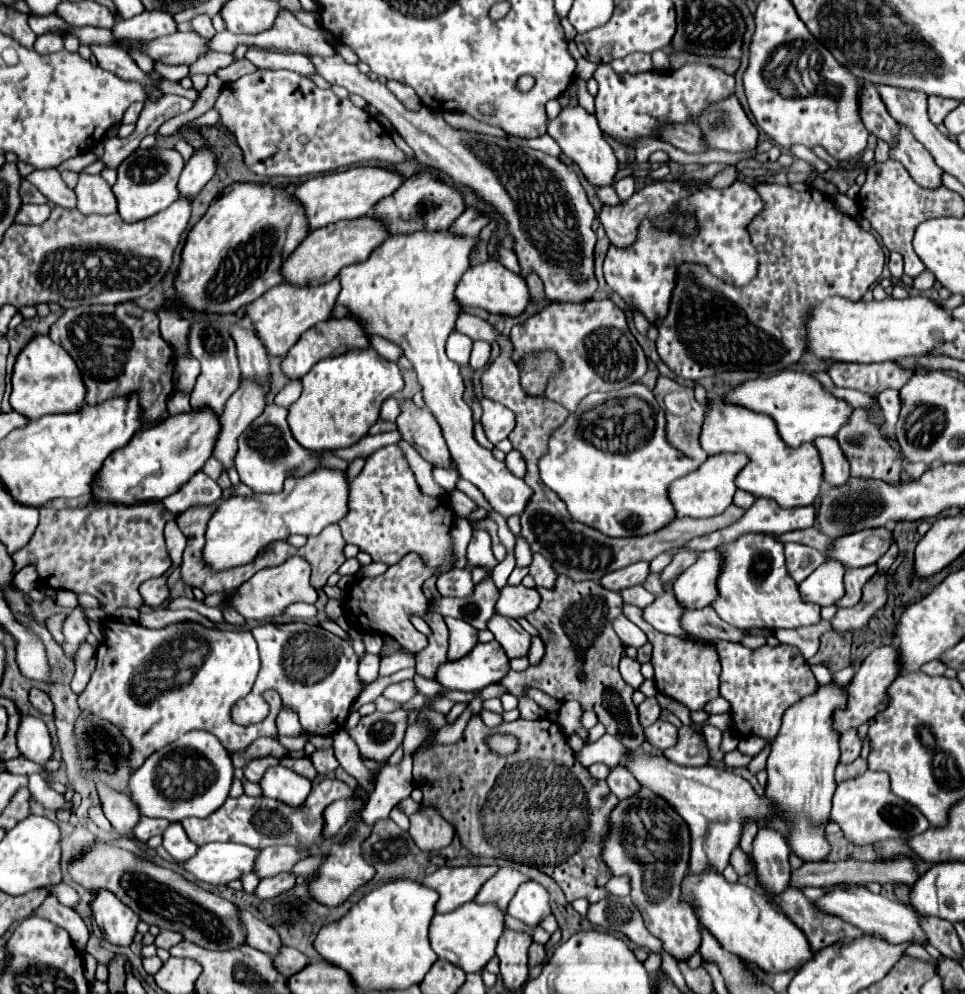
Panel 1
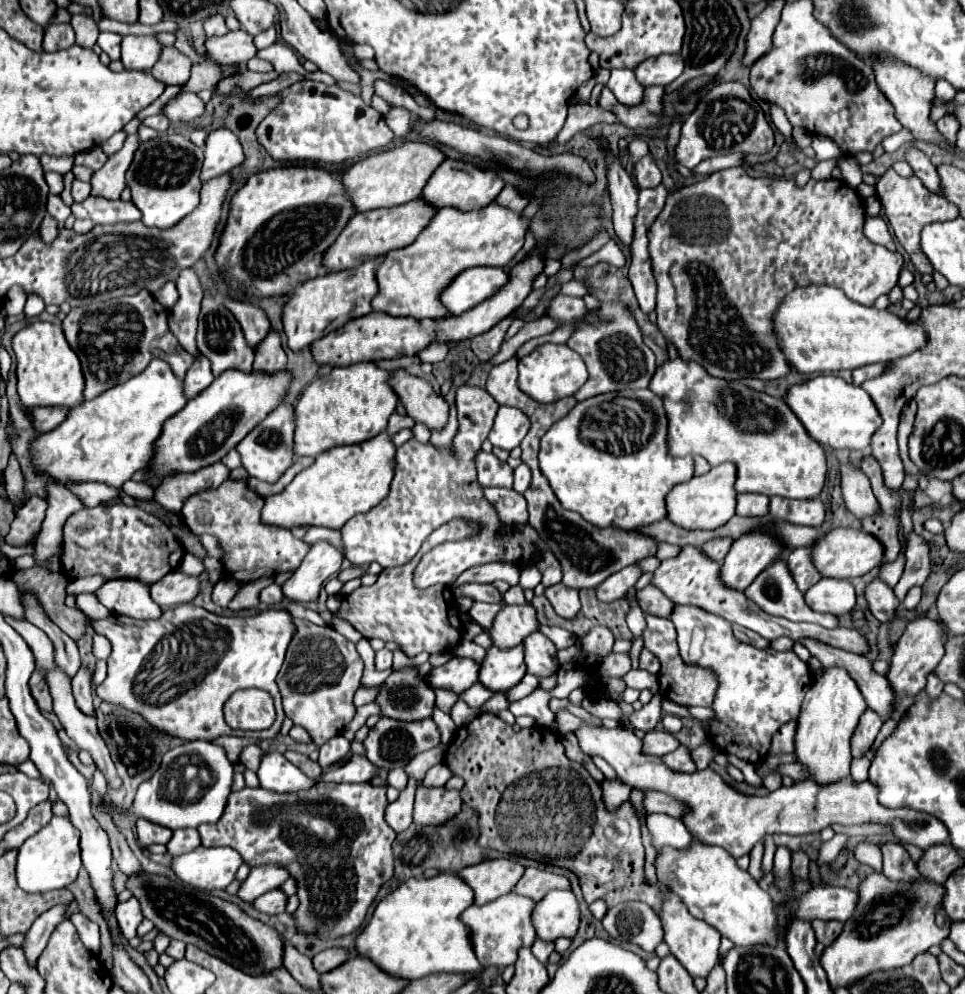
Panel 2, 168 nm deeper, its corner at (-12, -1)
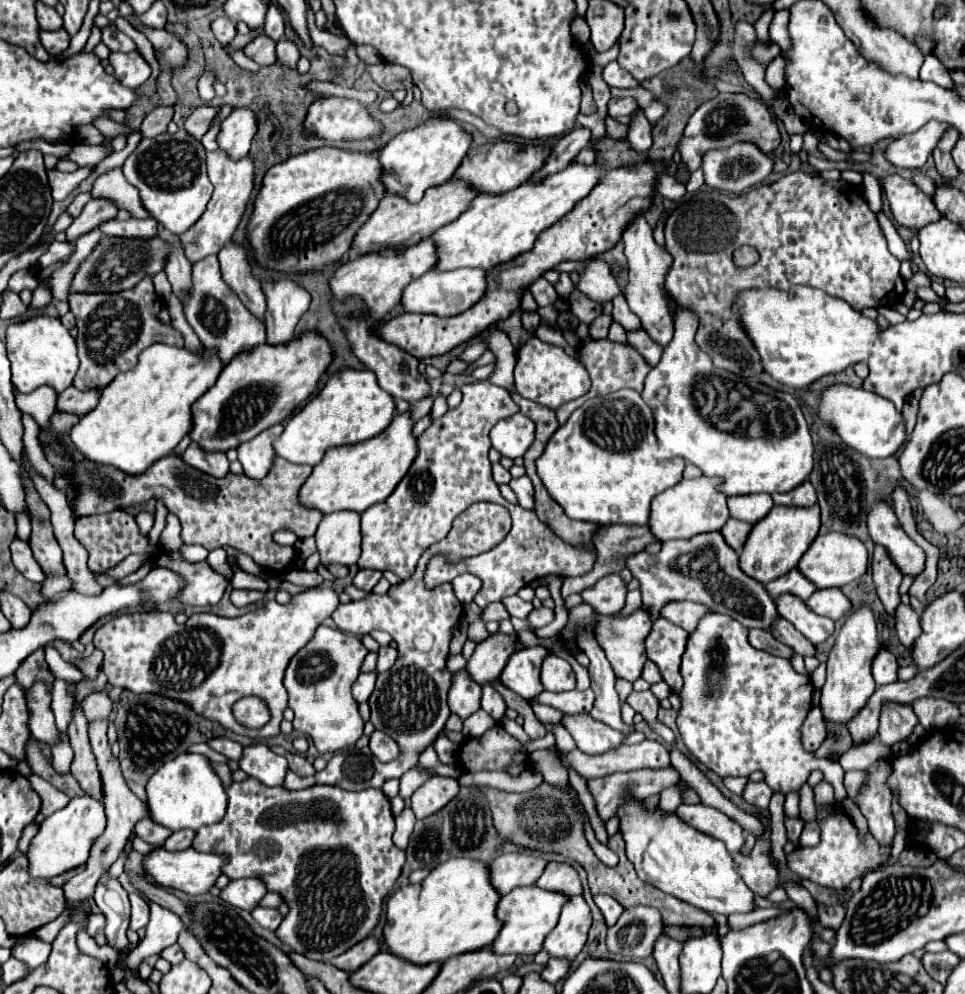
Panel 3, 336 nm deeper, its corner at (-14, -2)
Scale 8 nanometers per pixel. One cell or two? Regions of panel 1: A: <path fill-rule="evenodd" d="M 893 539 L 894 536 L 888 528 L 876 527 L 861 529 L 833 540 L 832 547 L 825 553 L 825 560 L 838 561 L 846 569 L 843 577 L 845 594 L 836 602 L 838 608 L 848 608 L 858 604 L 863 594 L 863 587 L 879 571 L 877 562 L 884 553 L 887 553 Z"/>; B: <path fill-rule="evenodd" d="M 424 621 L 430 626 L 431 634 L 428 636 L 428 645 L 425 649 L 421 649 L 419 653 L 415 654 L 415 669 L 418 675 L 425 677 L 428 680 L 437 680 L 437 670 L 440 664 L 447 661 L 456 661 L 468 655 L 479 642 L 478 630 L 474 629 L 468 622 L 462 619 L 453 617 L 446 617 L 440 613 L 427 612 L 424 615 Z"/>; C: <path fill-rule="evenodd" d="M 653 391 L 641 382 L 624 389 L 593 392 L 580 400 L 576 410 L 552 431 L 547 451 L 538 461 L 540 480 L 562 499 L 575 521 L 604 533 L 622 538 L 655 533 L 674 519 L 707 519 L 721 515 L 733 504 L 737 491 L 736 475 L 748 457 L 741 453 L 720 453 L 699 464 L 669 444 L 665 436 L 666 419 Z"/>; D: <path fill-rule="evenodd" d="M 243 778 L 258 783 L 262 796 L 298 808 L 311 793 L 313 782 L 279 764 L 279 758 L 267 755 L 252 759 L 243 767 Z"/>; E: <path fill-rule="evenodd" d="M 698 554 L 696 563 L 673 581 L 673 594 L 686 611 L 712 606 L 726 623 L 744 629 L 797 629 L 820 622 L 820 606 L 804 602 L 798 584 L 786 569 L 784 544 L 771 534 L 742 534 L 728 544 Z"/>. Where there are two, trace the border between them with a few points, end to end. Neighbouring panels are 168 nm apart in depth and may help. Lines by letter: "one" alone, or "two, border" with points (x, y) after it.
A: two, border (876, 564), (872, 563), (863, 567), (846, 569)
B: two, border (444, 618), (443, 621), (448, 629), (446, 659)
C: two, border (699, 464), (694, 470), (676, 478), (667, 487), (668, 498), (675, 517)
D: two, border (279, 764), (272, 765), (261, 776), (259, 784)
E: two, border (718, 549), (722, 551), (723, 561), (717, 584), (718, 594), (711, 605)

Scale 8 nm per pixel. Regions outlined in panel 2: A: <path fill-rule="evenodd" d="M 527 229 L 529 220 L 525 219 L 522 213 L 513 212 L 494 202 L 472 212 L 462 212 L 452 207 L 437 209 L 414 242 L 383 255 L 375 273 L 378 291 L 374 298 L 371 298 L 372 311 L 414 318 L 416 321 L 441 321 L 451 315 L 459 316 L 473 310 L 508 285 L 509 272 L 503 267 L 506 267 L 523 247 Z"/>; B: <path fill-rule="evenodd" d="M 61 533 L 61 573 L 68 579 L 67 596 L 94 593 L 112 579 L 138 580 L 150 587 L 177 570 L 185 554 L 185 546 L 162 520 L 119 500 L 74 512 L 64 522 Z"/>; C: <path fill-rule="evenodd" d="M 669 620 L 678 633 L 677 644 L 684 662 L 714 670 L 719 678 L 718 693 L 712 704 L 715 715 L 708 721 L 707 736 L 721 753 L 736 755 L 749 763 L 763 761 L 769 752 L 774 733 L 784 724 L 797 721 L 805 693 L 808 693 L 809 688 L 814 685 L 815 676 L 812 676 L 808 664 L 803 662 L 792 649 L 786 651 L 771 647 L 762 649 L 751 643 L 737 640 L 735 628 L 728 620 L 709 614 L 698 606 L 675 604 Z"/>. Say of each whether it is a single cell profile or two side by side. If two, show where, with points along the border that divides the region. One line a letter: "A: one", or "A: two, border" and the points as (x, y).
A: two, border (502, 267), (492, 265), (475, 266), (468, 267), (461, 272), (439, 296), (451, 314)
B: two, border (106, 580), (101, 575), (96, 574), (68, 581)
C: one

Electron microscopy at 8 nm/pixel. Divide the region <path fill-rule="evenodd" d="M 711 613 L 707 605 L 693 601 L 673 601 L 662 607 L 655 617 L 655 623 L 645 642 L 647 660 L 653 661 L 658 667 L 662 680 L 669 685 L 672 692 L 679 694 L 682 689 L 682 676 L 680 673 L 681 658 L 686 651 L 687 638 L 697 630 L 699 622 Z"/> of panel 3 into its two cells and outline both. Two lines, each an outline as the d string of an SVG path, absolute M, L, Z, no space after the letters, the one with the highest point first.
M685 600L668 603L657 615L679 625L689 634L693 634L694 630L697 630L699 622L708 613L711 613L711 610L707 605Z
M656 615L655 623L645 642L647 660L655 663L662 680L675 694L679 694L682 689L680 665L682 655L686 651L687 638L689 633L682 627Z

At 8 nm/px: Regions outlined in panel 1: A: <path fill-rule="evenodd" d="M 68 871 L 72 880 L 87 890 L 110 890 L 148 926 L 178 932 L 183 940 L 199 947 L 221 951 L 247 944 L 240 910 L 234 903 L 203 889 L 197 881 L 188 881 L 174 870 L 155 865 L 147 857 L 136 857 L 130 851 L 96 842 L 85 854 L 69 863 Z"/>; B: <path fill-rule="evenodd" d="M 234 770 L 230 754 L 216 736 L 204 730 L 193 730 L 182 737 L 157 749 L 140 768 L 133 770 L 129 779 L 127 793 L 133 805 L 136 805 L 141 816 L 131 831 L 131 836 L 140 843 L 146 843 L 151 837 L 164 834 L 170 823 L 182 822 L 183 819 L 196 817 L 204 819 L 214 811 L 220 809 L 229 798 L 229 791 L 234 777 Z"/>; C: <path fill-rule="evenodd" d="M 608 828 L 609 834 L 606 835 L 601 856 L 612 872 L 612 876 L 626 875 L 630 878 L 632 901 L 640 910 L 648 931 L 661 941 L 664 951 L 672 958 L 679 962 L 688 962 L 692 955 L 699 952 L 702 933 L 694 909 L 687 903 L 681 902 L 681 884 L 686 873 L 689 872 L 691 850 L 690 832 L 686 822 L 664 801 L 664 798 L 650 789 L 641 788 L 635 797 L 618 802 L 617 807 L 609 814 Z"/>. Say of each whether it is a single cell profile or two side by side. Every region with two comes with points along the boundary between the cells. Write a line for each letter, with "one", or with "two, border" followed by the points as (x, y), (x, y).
A: one
B: two, border (141, 816), (163, 818), (170, 822)
C: one

